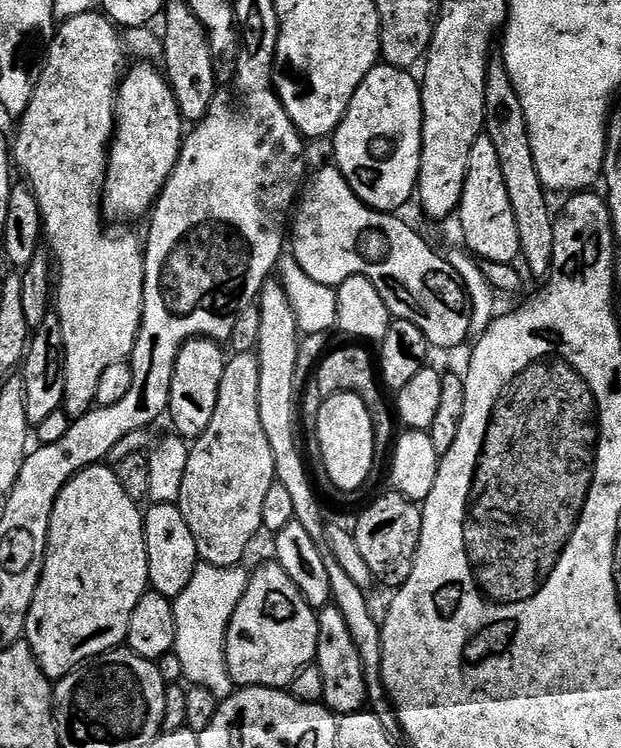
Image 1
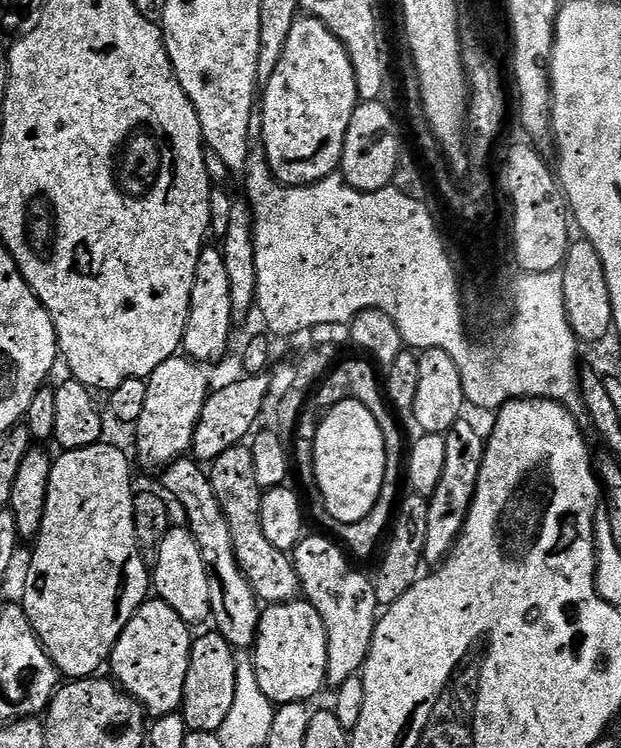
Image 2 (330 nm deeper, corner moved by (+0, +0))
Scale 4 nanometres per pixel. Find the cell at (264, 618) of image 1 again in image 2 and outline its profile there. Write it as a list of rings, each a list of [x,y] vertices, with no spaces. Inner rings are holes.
[[[303,598],[267,605],[257,626],[254,663],[258,686],[274,706],[311,701],[311,696],[326,688],[328,679],[328,639],[322,614]]]

